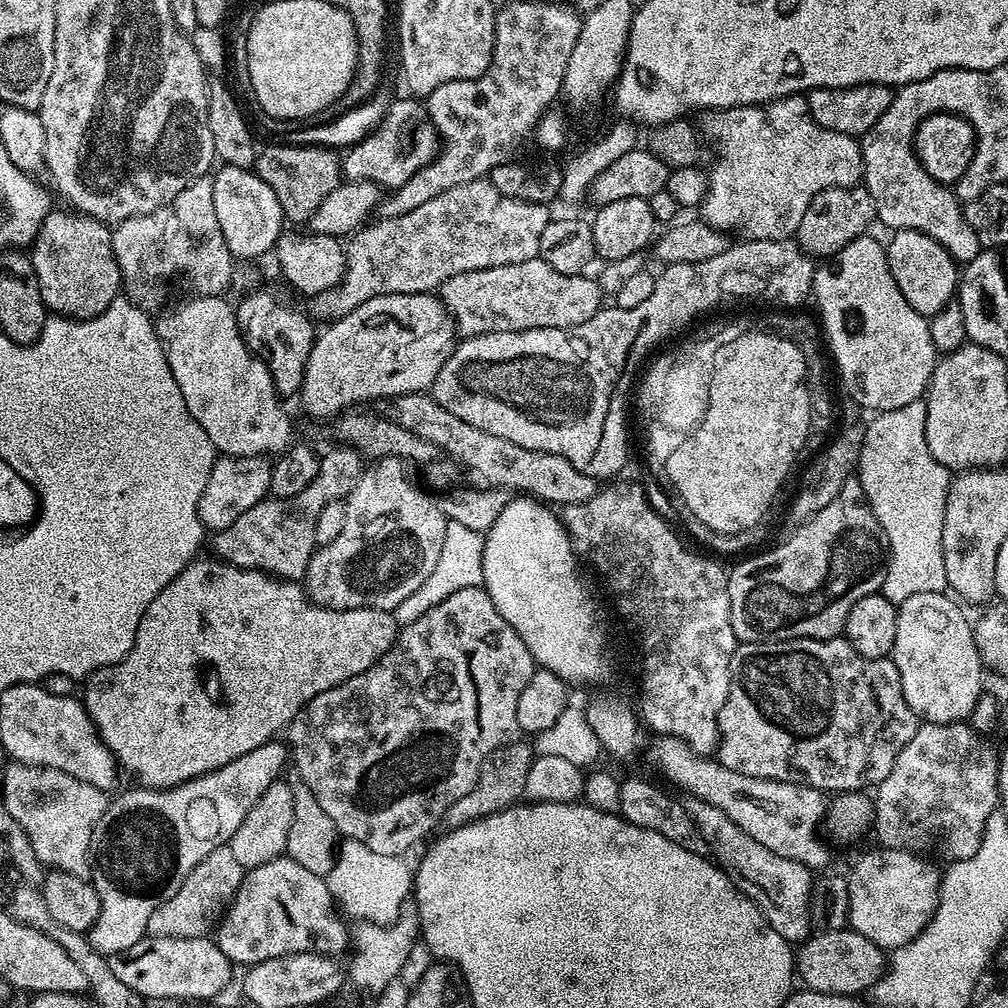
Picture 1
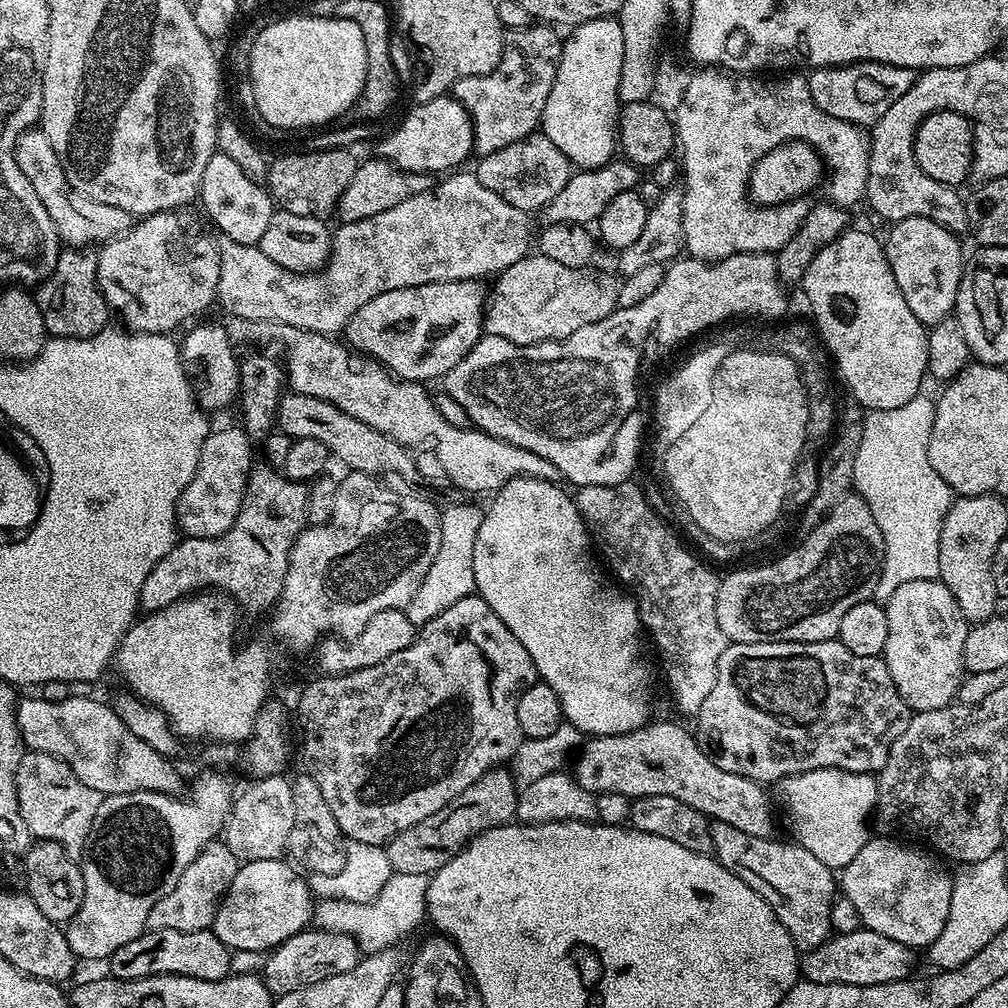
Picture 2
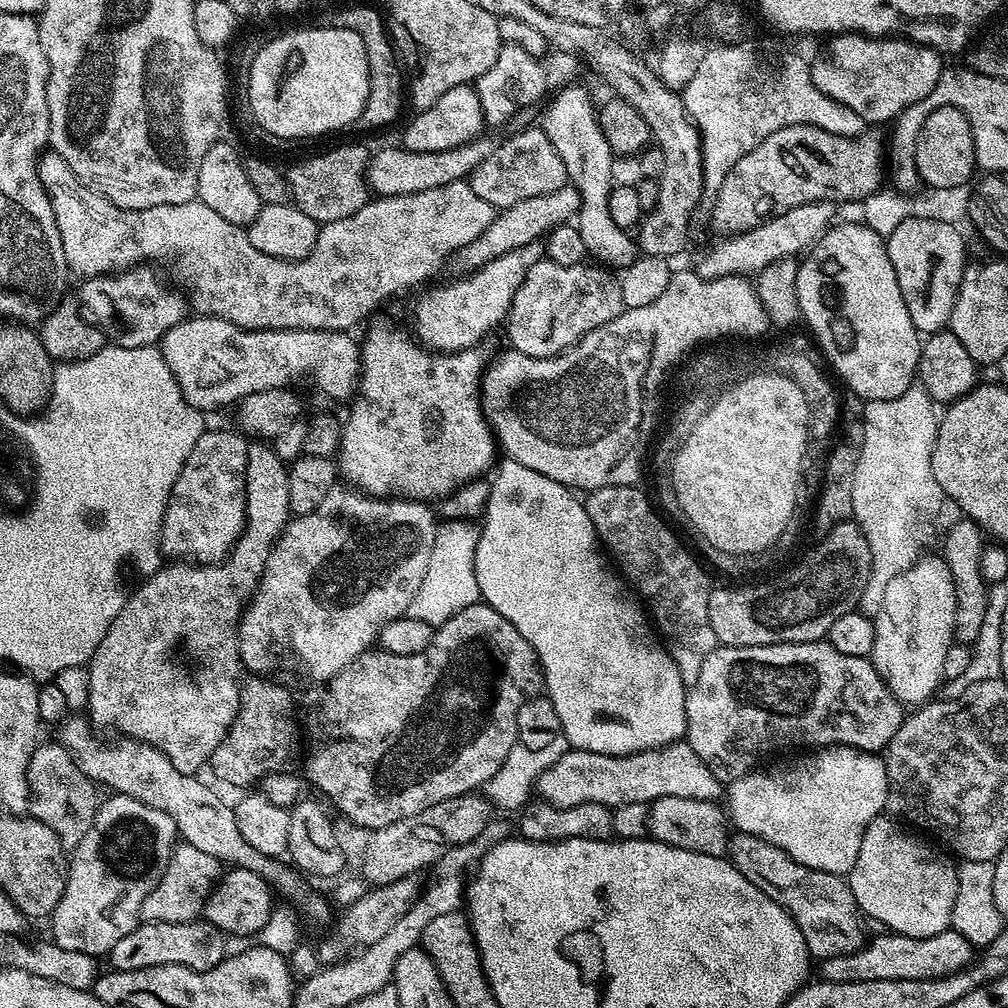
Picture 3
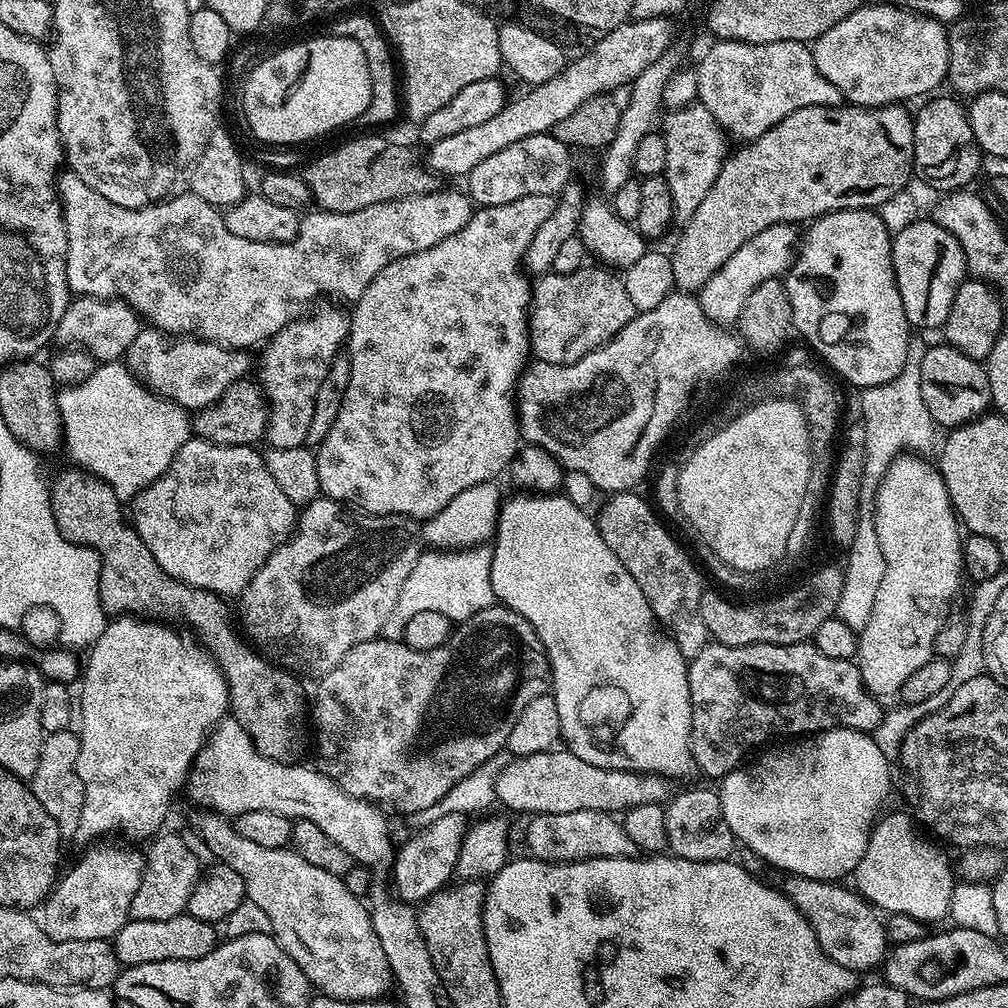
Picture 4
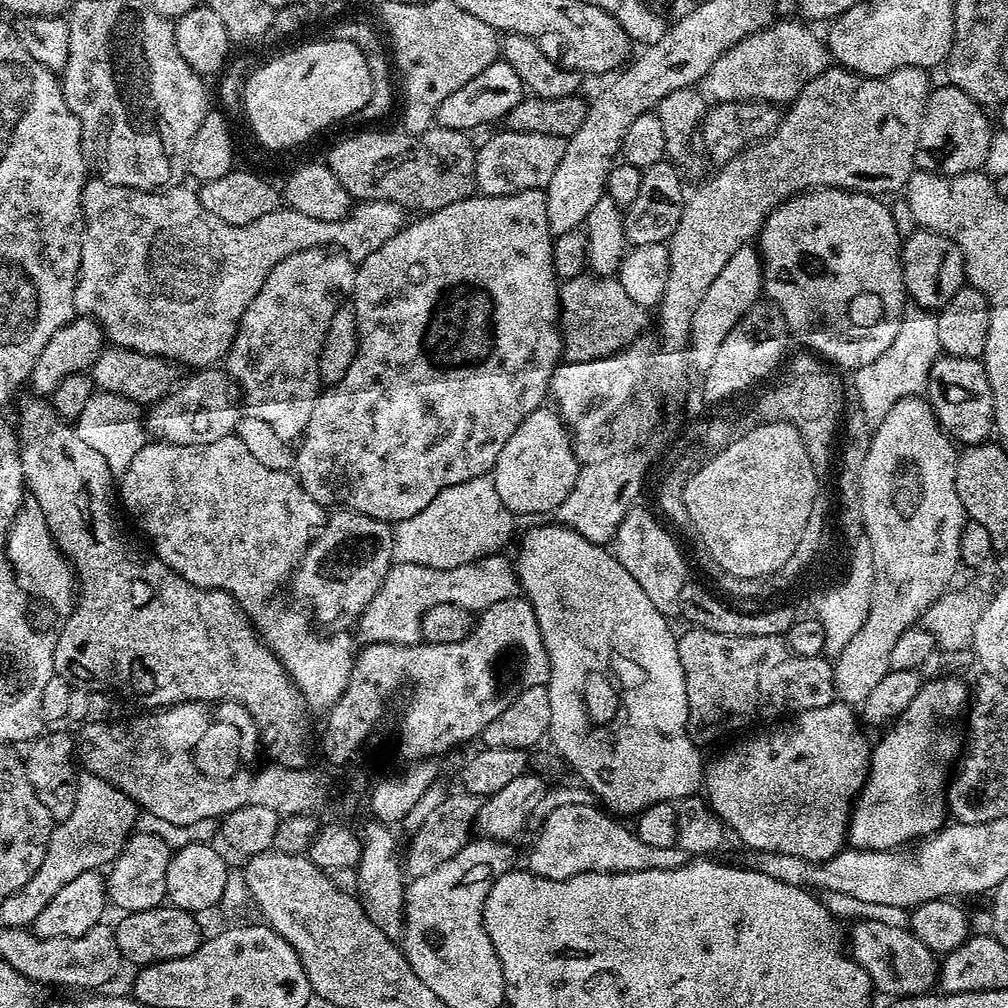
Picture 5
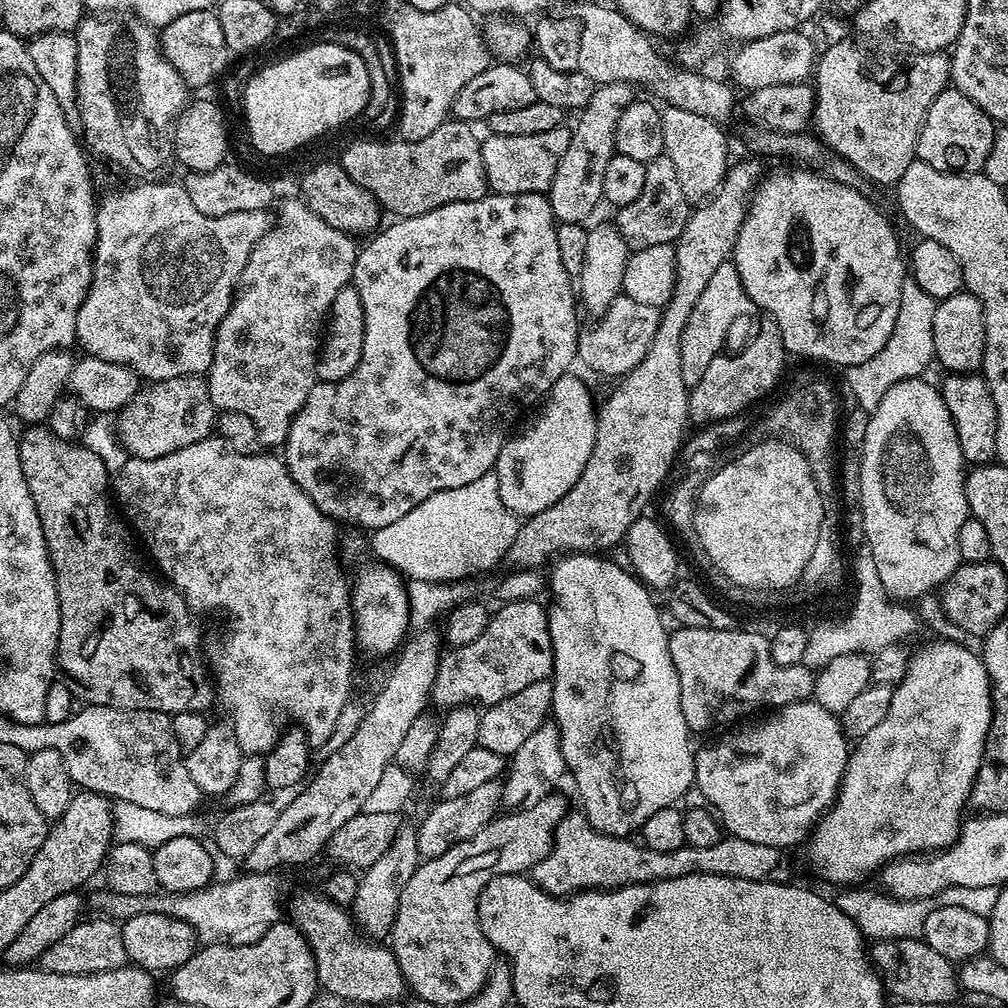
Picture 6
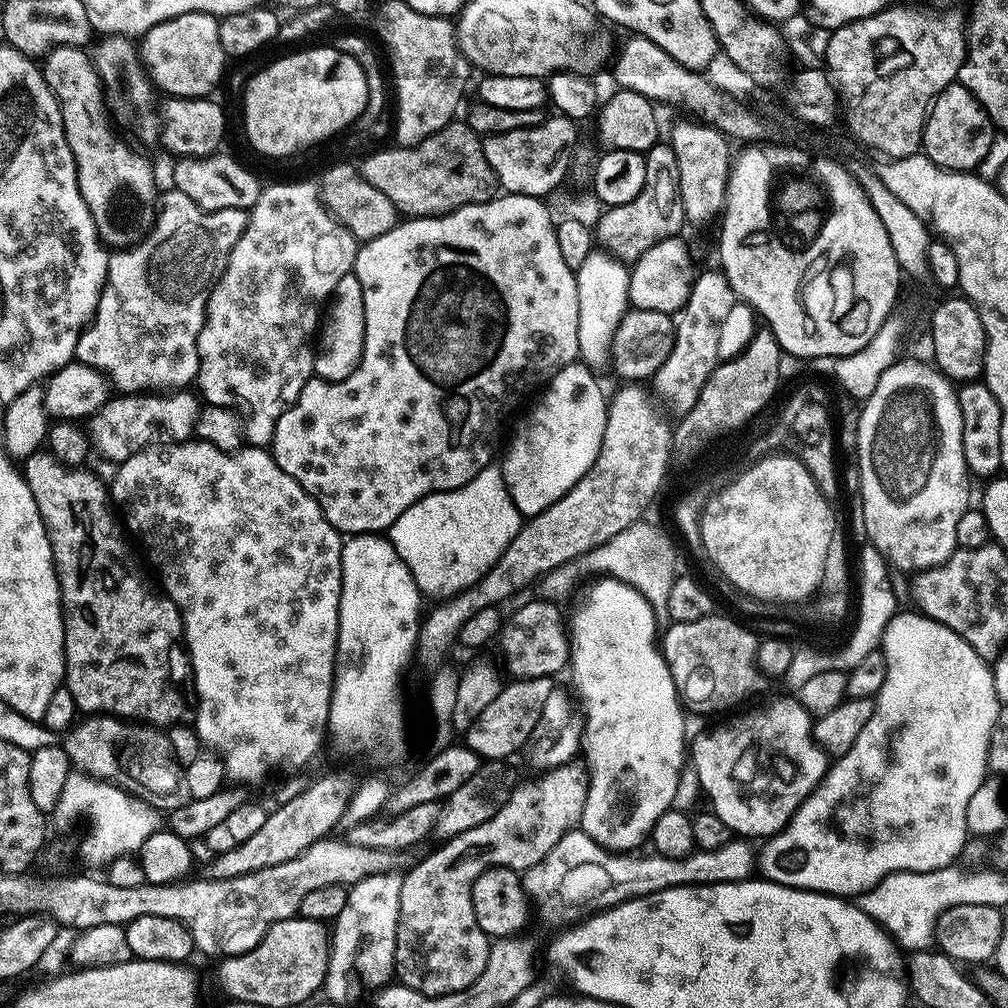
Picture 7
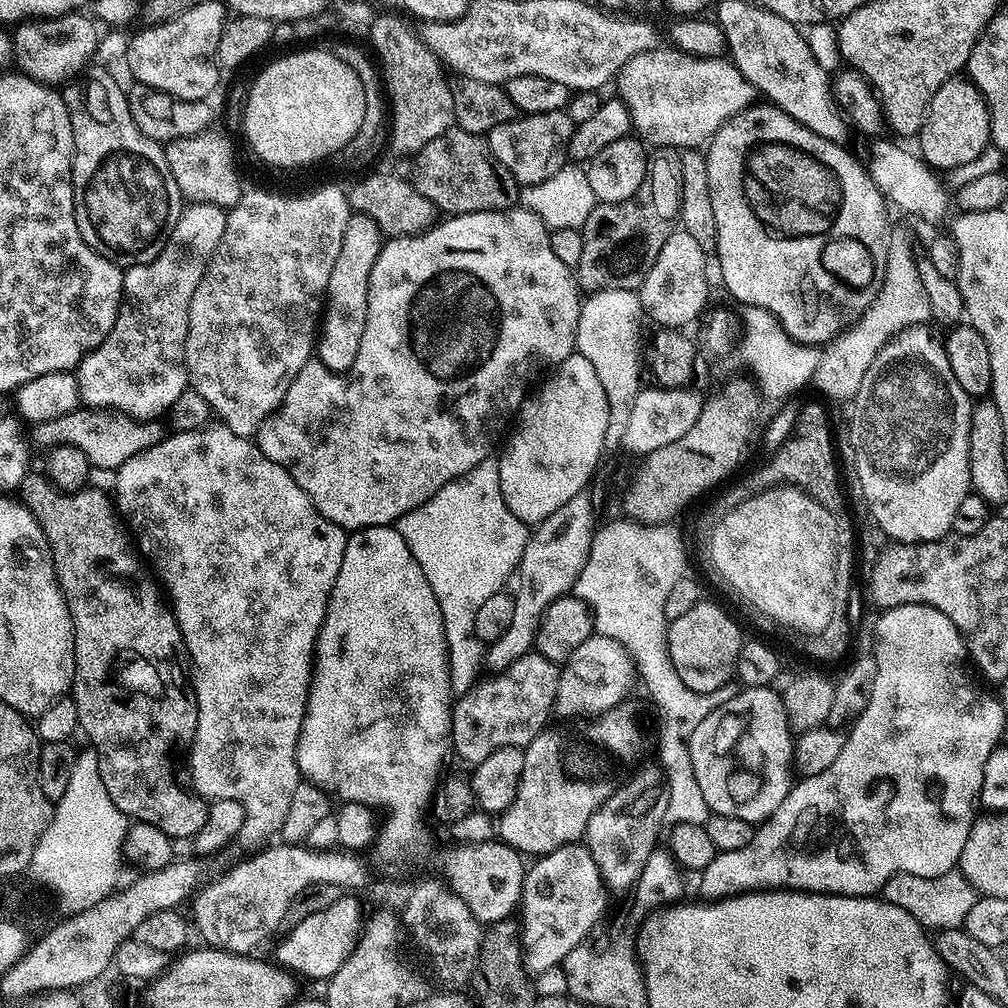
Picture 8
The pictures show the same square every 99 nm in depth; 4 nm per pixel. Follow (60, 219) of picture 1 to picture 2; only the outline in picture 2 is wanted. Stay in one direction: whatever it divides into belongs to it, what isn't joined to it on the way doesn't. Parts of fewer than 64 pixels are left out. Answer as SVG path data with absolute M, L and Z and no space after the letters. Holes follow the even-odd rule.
M65 247L52 273L35 289L34 295L42 310L42 322L46 326L49 337L65 336L81 340L90 338L109 327L110 305L100 293L96 281L98 274L96 257L97 253L92 250Z

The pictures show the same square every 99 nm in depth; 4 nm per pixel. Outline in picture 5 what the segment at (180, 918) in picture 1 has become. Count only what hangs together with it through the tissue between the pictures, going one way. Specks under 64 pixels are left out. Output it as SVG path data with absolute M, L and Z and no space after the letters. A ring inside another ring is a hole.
M143 830L128 837L122 850L112 859L106 872L106 896L121 913L141 912L151 908L159 908L165 903L168 891L164 867L168 865L170 848L159 836L153 836Z

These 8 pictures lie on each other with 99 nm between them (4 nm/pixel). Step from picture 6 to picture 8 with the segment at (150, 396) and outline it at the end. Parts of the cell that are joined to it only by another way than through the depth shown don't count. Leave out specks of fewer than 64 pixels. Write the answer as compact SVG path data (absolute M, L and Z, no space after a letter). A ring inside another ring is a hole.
M81 406L70 414L62 414L62 418L54 418L50 422L42 422L31 429L30 436L44 450L57 448L59 444L75 446L86 454L89 465L93 469L109 468L115 470L123 466L134 454L142 454L142 450L150 450L166 435L159 419L136 419L126 412L115 412L112 408L90 408Z

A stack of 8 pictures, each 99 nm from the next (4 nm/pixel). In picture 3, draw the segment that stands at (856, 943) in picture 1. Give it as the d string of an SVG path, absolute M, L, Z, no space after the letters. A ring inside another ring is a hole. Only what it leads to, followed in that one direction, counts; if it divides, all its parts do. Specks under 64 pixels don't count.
M951 930L934 938L906 938L895 934L873 936L858 950L819 961L820 980L866 982L867 980L933 980L967 968L974 960L974 945Z

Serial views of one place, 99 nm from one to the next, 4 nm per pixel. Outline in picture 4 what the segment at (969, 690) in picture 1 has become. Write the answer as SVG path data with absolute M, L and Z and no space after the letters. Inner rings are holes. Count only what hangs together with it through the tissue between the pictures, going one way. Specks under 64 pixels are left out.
M901 454L897 456L876 488L874 503L876 503L874 523L878 534L878 546L881 547L882 558L885 559L885 573L882 576L881 585L878 586L877 594L874 596L874 604L873 609L870 611L869 621L866 622L865 628L858 632L854 663L859 668L862 674L862 682L867 686L868 691L877 698L885 698L884 696L895 697L899 693L901 686L906 682L906 678L910 678L910 674L914 674L914 670L922 670L922 666L926 666L926 662L933 659L935 636L944 626L944 620L947 619L950 609L953 607L951 605L952 599L955 598L956 591L960 588L960 580L962 581L964 576L964 558L962 555L962 525L957 517L956 509L952 506L952 499L946 490L944 479L940 477L939 471L933 465L931 468L924 461L924 458L916 454Z

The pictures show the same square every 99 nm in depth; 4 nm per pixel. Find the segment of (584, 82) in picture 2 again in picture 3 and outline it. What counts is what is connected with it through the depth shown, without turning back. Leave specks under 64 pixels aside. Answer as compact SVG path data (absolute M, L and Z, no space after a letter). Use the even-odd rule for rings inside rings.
M580 84L564 88L552 101L547 101L542 127L546 138L550 138L562 166L566 166L568 183L573 184L580 195L580 213L574 221L582 242L586 242L589 257L597 265L609 270L623 270L633 264L638 255L638 244L630 237L629 229L620 228L610 218L608 199L614 187L612 180L612 159L614 153L606 134L602 134L597 105L592 105L592 96Z

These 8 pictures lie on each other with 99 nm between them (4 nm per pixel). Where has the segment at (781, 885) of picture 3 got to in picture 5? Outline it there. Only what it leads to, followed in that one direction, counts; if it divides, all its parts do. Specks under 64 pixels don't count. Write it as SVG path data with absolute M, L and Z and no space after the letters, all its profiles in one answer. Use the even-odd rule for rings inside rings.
M862 919L851 926L850 959L865 972L877 993L885 992L891 998L915 998L933 991L938 980L937 957L907 927Z

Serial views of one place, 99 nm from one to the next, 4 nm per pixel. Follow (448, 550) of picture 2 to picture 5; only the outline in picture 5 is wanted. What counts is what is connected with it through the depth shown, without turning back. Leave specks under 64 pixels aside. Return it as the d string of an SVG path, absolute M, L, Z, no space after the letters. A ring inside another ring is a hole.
M504 554L484 557L483 560L464 567L449 569L419 567L417 564L391 565L387 578L377 595L371 599L371 606L358 618L358 628L352 632L359 647L374 644L415 644L421 639L420 620L426 610L436 605L458 605L478 614L498 602L513 599L519 593L519 579L511 561Z

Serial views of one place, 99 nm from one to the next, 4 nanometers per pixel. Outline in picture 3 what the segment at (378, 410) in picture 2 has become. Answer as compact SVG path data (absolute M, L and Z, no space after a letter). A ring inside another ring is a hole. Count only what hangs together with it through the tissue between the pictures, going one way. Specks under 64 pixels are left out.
M192 314L166 330L158 347L162 358L166 358L166 366L170 366L186 402L190 402L190 406L195 408L209 410L208 408L224 408L232 403L235 405L244 397L258 394L262 390L295 385L295 380L300 380L303 376L330 399L351 401L360 383L360 344L352 341L350 337L348 332L322 330L250 330L234 326L217 316Z

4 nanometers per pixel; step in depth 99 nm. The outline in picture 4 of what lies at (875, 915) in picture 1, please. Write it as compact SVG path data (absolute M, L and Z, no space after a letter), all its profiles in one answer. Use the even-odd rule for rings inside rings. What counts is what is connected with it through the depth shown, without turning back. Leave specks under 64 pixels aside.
M892 812L877 819L868 833L862 862L858 862L854 873L855 891L884 914L908 914L923 922L940 920L943 916L945 919L952 906L953 865L952 868L948 865L939 843L933 842L923 831L916 832L917 825L909 813L908 816L904 812Z

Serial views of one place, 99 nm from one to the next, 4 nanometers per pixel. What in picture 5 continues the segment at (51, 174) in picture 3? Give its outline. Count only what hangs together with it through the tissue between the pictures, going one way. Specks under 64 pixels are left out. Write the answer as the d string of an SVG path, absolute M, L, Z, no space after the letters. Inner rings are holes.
M92 178L87 181L84 185L84 236L80 240L80 276L76 279L76 289L74 290L74 312L77 317L80 318L91 318L96 321L97 324L100 325L101 331L104 332L107 343L109 345L115 346L116 348L124 348L127 352L137 352L142 356L150 356L158 360L163 360L165 362L175 362L177 365L180 364L212 364L221 359L227 353L229 343L233 336L236 335L236 329L238 327L238 317L240 313L245 312L247 308L250 306L250 302L252 299L256 297L258 294L258 290L262 286L262 282L264 279L268 277L268 271L273 268L278 263L282 263L288 256L295 256L297 252L305 252L307 248L322 248L327 249L331 246L333 249L342 250L343 254L348 257L349 260L353 262L359 262L367 258L374 250L378 250L385 244L386 241L389 240L391 236L394 234L398 234L400 229L405 227L406 219L404 220L404 216L406 217L405 209L397 207L396 204L390 204L386 202L378 202L377 200L370 200L367 202L360 202L353 207L351 213L342 217L341 220L335 220L334 222L322 222L316 218L306 218L306 214L298 214L293 210L293 208L285 207L283 210L277 210L275 212L271 212L270 214L263 216L262 218L258 218L252 224L227 224L226 222L222 222L218 218L214 218L211 216L208 211L205 210L204 207L200 205L200 199L197 196L195 191L187 192L184 188L176 188L177 186L169 187L167 190L157 190L154 192L138 192L135 190L129 190L127 188L114 188L112 185L108 184L105 180L99 178Z

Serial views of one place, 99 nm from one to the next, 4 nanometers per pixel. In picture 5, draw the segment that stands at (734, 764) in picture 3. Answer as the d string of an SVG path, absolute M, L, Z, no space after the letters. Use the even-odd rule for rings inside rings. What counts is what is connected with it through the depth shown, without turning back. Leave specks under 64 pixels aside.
M689 627L687 631L679 633L676 650L686 684L688 734L697 746L708 744L727 732L748 728L756 719L772 720L787 712L812 712L815 708L827 708L833 703L833 665L827 659L793 656L775 636L726 636L693 627Z

